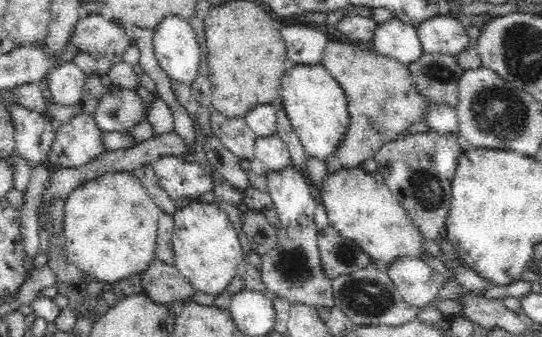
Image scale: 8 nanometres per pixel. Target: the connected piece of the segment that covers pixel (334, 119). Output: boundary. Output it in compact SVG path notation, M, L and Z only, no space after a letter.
M296 65L289 66L288 71L282 74L282 85L280 85L280 100L282 100L284 111L288 114L288 120L299 136L300 143L310 157L325 160L334 153L338 144L342 141L348 125L350 125L350 114L348 114L346 95L340 85L328 74L321 65Z

